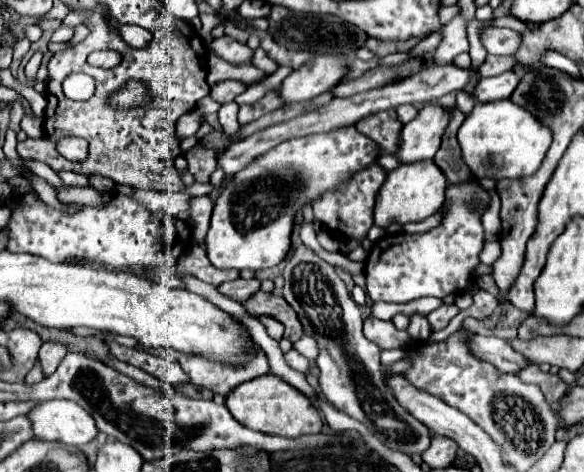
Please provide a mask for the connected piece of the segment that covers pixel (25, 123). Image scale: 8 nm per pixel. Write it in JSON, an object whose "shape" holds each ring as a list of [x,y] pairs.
{"shape":[[[25,115],[21,119],[21,129],[29,137],[41,137],[41,135],[44,135],[44,119],[37,117],[37,115]]]}

